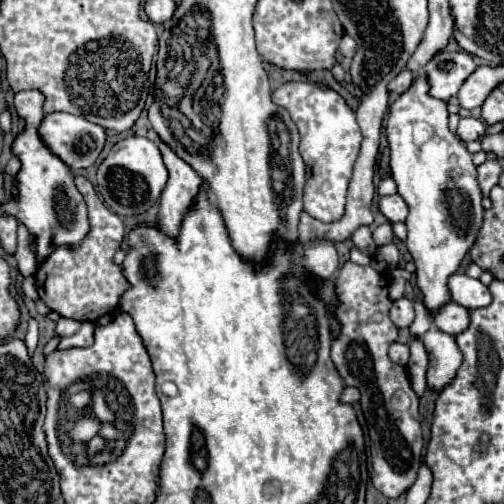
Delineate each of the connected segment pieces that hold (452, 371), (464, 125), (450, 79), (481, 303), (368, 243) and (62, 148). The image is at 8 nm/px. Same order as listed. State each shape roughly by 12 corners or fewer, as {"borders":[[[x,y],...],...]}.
{"borders":[[[434,326],[422,336],[428,388],[440,392],[462,362],[454,336]],[[460,118],[456,134],[464,142],[480,140],[486,124],[478,118]],[[438,52],[424,66],[428,94],[448,102],[476,62]],[[462,272],[452,274],[452,300],[468,310],[492,302],[488,288]],[[360,226],[352,234],[356,248],[374,256],[376,244],[370,226]],[[46,114],[42,140],[70,168],[88,168],[106,130],[82,116]]]}

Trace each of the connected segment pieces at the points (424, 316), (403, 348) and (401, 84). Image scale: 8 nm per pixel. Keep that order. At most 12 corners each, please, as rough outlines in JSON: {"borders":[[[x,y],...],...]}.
{"borders":[[[420,300],[414,302],[416,320],[410,336],[420,338],[430,328],[428,312]],[[394,342],[390,346],[390,358],[394,364],[406,366],[410,348]],[[408,68],[388,84],[388,92],[402,94],[410,88],[414,74]]]}

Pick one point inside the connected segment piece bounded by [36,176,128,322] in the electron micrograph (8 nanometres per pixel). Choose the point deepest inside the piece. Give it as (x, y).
(83, 284)

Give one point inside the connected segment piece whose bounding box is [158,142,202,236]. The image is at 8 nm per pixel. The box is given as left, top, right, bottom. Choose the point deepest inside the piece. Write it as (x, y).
(183, 182)

